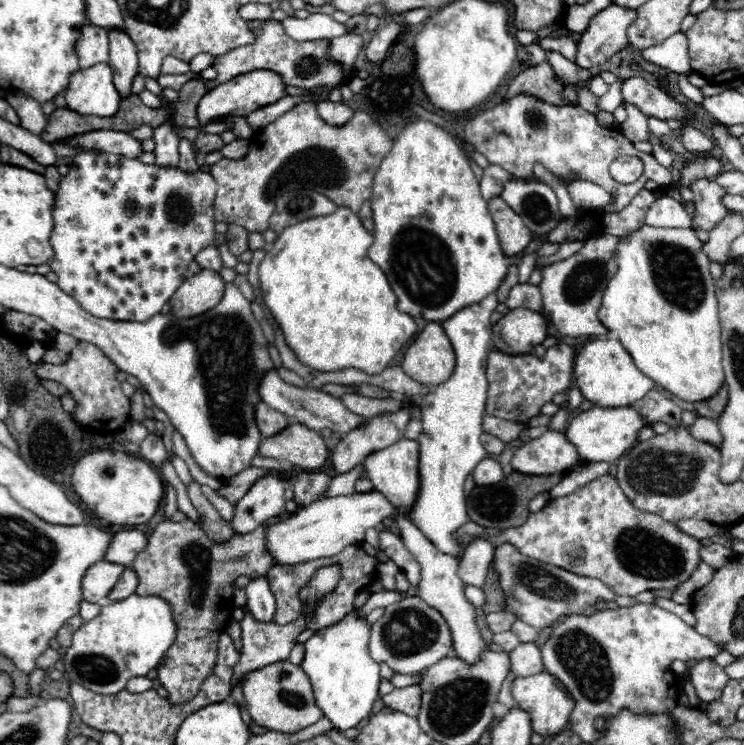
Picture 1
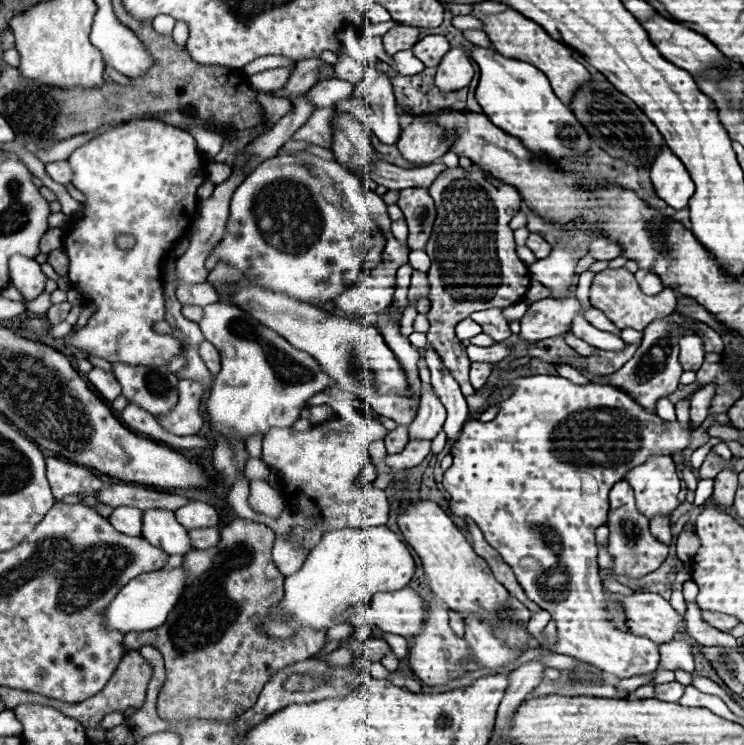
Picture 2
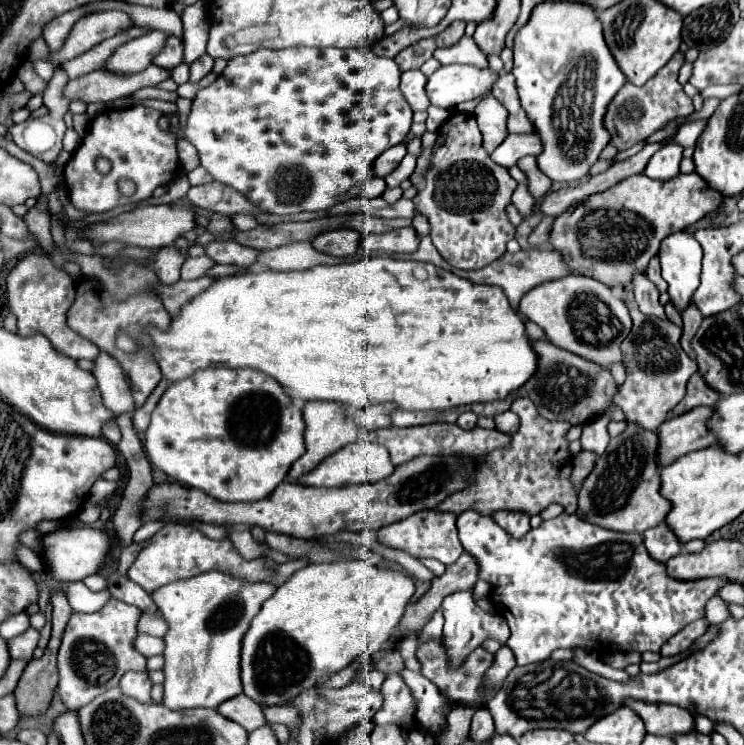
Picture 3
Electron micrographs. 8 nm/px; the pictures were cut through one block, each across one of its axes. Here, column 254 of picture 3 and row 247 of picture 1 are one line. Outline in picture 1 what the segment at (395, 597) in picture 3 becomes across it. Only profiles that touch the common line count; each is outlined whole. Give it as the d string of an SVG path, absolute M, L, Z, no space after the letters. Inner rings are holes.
M642 226L636 232L632 232L628 236L628 242L620 242L616 248L616 274L608 280L608 286L604 290L602 296L602 306L598 310L598 318L600 322L610 330L610 334L614 334L622 346L626 348L626 352L632 356L634 364L648 376L652 378L660 388L670 390L674 396L686 400L686 402L698 402L698 400L706 400L710 396L714 396L720 388L720 384L724 382L724 370L722 370L722 326L720 326L720 318L718 318L718 300L716 300L716 288L714 288L714 280L710 276L708 264L710 260L706 258L706 254L702 254L702 244L696 238L696 232L690 228L654 228L654 226Z

